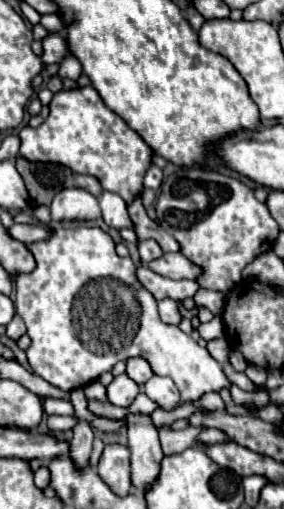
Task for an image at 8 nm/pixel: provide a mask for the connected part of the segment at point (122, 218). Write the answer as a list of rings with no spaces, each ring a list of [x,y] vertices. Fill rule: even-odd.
[[[104,192],[100,196],[100,208],[102,212],[108,210],[108,214],[112,216],[110,224],[124,224],[124,226],[116,226],[116,228],[134,228],[134,222],[126,216],[126,204],[122,204],[124,200],[118,194],[112,192]]]

